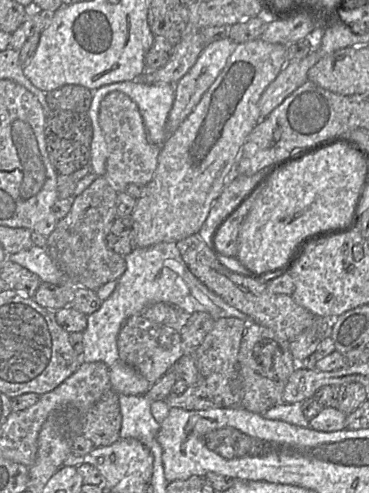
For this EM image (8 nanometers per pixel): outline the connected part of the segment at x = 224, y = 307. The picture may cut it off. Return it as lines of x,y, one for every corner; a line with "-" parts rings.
174,242
135,248
124,256
124,259
126,270
117,280
114,292
102,301
97,311
87,316
87,327
83,331
81,362
103,362
111,367
119,361
117,337
123,324
131,316
141,314
147,307
156,303
170,304
186,314
207,312
215,320
238,318
243,320
247,327
256,324
249,316
227,304
193,275

